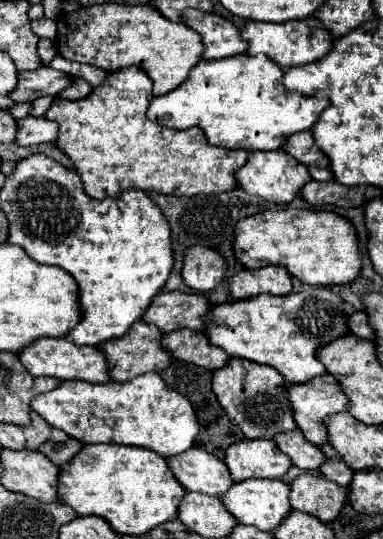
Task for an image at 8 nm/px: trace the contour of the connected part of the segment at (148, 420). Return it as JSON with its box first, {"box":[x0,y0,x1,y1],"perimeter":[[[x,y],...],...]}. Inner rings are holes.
{"box":[32,373,198,457],"perimeter":[[[144,373],[128,381],[88,383],[88,381],[62,381],[56,389],[32,399],[32,409],[56,429],[62,429],[80,443],[116,443],[152,449],[162,457],[178,455],[192,447],[198,435],[198,421],[192,403],[168,387],[158,373]],[[94,413],[100,417],[112,415],[116,427],[96,427],[96,431],[80,431],[76,427],[76,415]]]}

